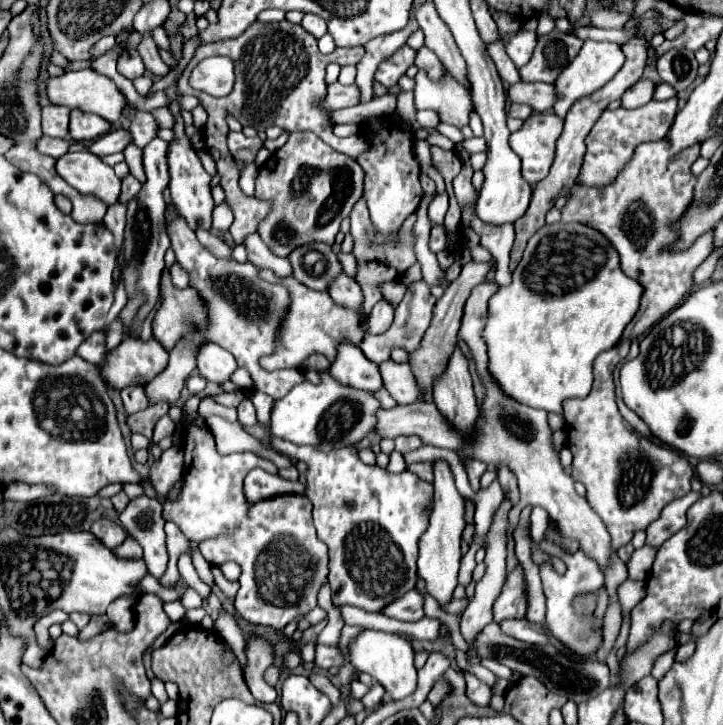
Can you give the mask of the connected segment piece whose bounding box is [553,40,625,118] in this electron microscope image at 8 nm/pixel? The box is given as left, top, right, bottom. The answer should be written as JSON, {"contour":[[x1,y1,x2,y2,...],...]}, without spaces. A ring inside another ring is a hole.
{"contour":[[585,40,585,44,583,44,581,52,577,54,577,58,559,74,559,78,557,78,557,82,555,82,557,92,559,92,561,98,559,98,559,102,555,102,553,112,555,112,557,116,565,118,569,106,571,106,575,100,579,100,579,98,583,98,583,96,587,96,587,94,603,88,603,86,609,82,609,78,615,76,615,72,621,70,623,62,625,62,625,56,623,56,619,44,615,44,615,42]]}

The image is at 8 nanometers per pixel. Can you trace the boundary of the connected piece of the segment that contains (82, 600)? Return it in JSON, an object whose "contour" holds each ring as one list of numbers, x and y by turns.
{"contour":[[63,532,53,536,39,536,29,540,29,544,49,546,53,552,67,556,73,562,73,576,67,582,67,592,49,604,49,610,61,608,63,612,85,612,85,614,105,614,107,606,119,596,137,594,139,582,147,576,147,564,143,558,121,558,109,550,91,532]]}

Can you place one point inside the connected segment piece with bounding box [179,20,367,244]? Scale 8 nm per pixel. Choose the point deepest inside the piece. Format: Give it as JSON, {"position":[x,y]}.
{"position":[280,72]}

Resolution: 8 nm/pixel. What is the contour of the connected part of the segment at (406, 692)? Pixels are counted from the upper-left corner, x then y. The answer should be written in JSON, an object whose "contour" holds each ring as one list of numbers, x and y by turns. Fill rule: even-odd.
{"contour":[[363,630,351,644,349,660,355,666,355,670,371,674,393,700,403,700,405,696,411,696,417,688,417,670,413,666,413,648,405,638,397,634,385,634,379,630]]}

